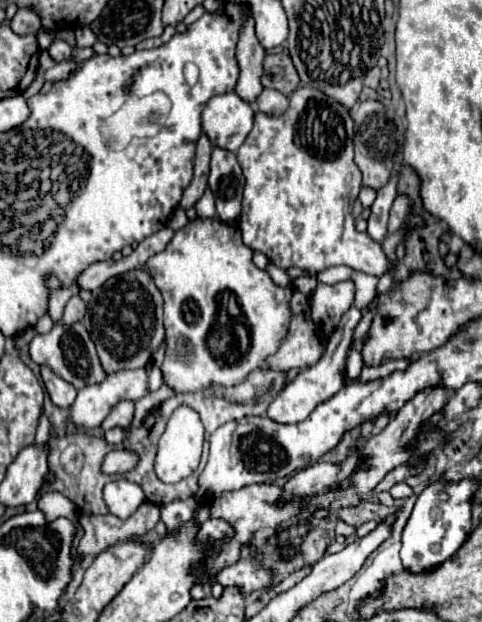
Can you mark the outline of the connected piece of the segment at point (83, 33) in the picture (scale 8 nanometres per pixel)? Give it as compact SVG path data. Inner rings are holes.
M85 26L85 28L77 28L75 30L75 40L77 40L77 48L87 48L87 46L93 46L97 42L97 38L93 36L91 28Z

